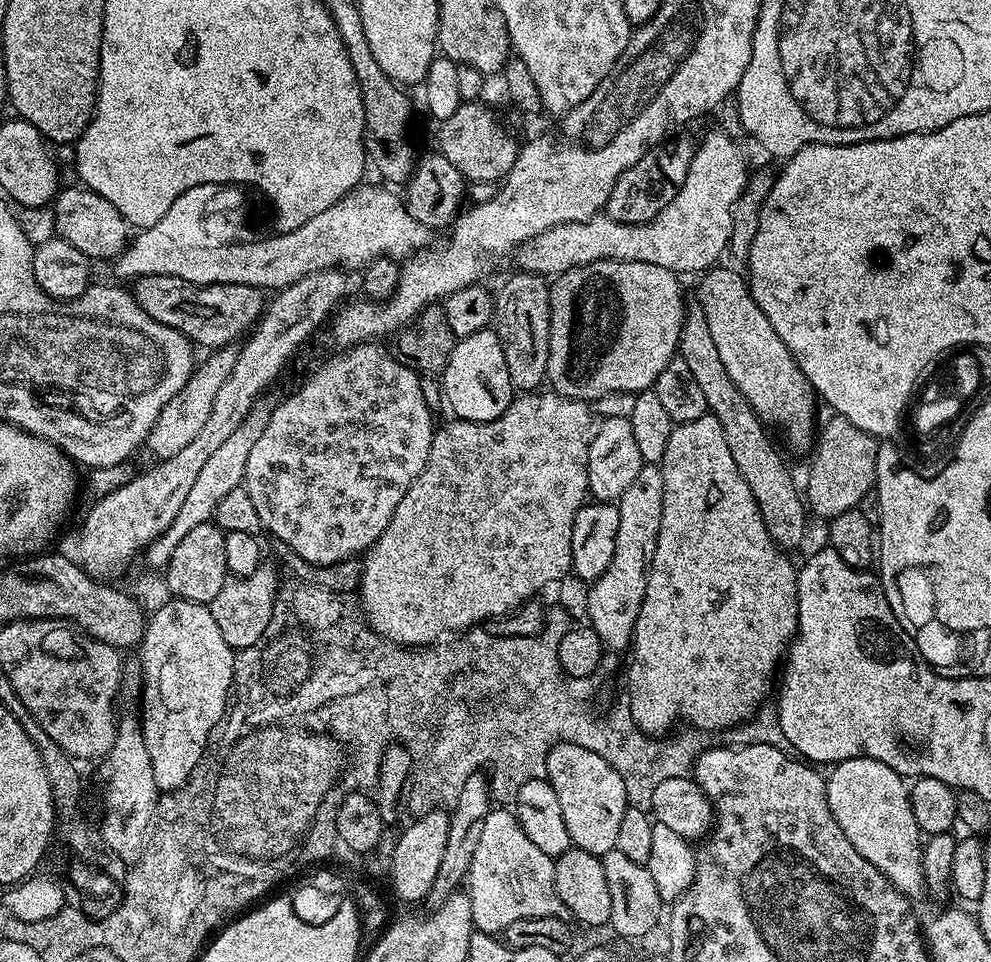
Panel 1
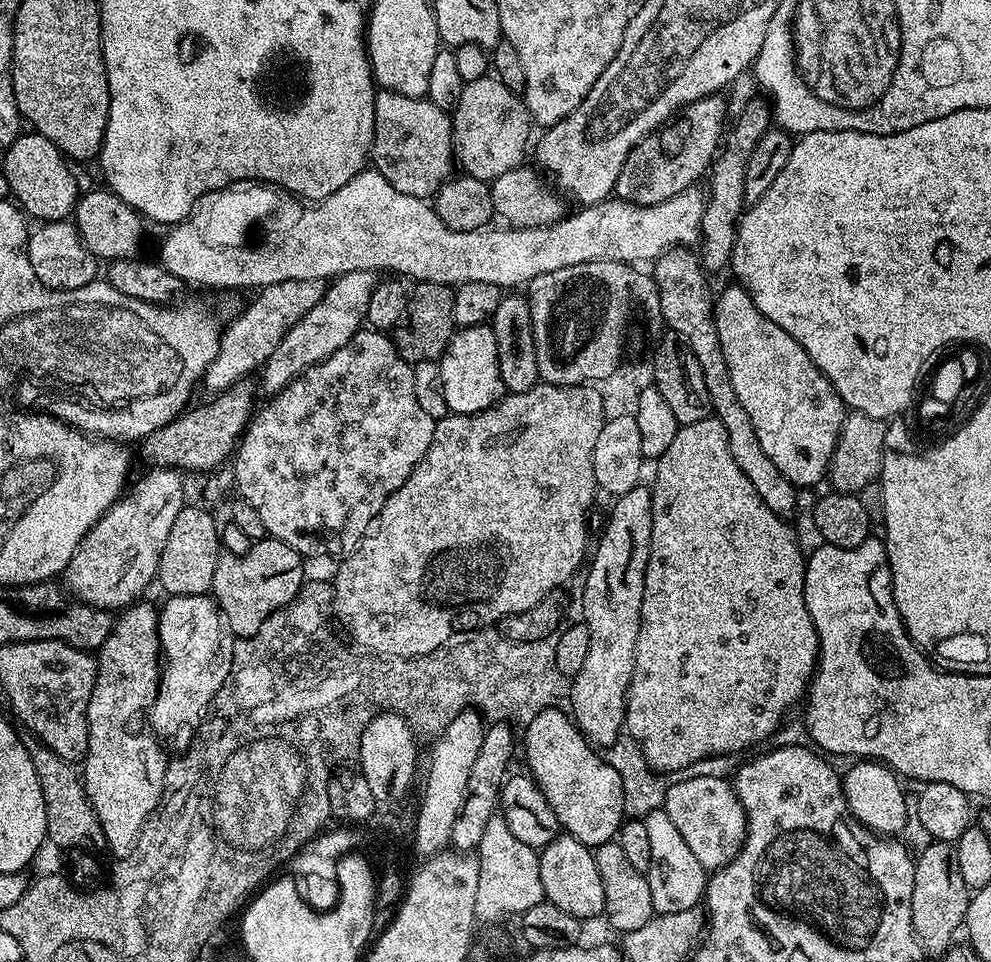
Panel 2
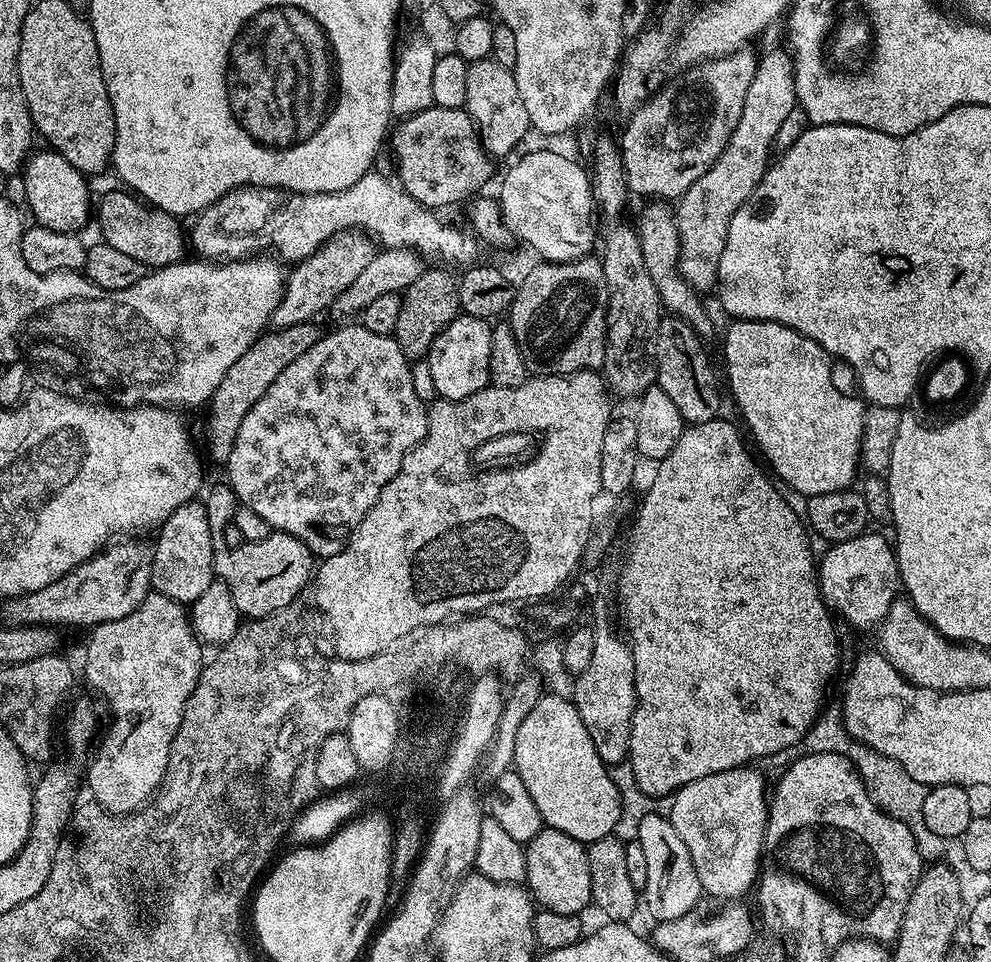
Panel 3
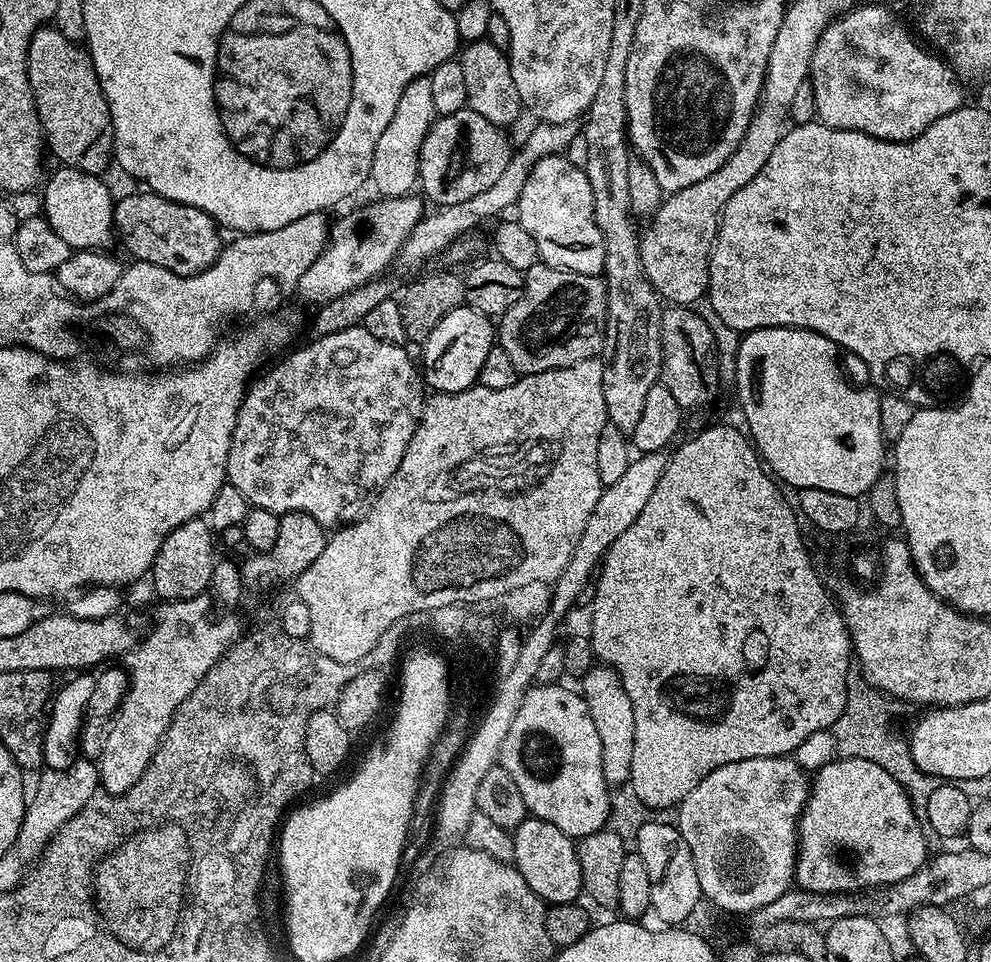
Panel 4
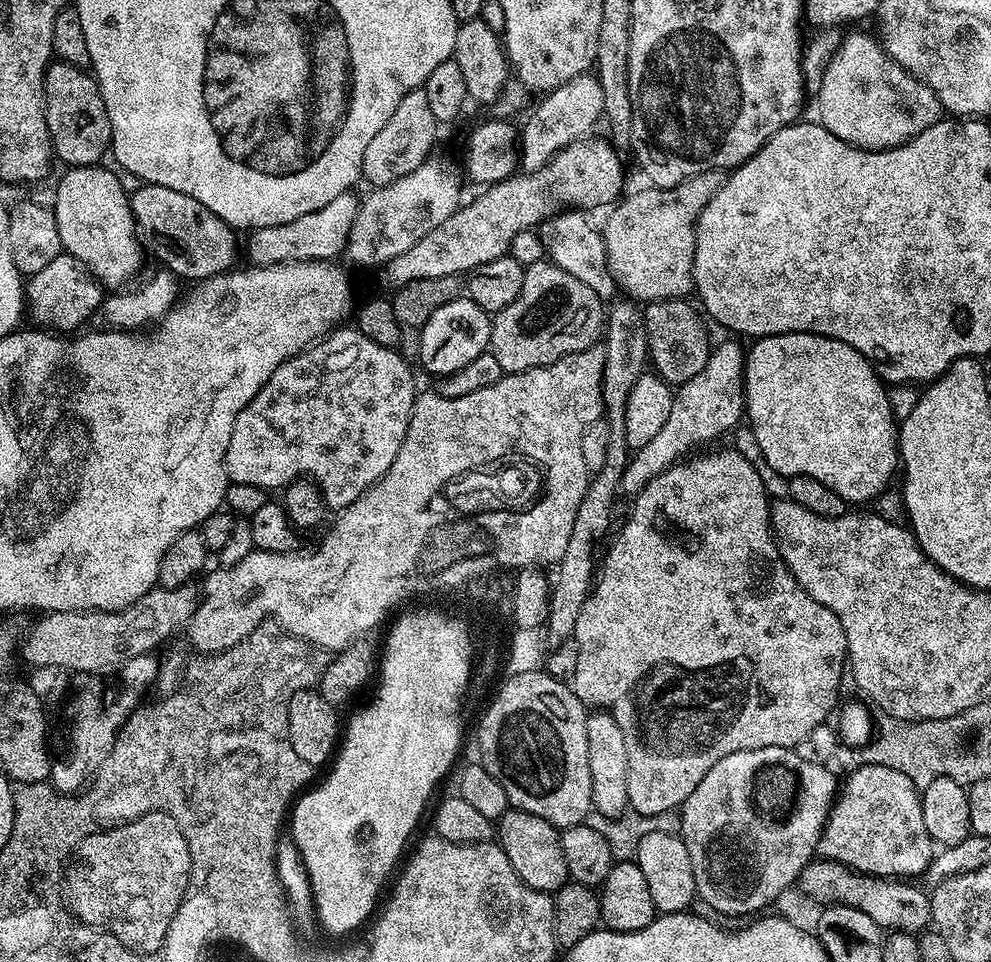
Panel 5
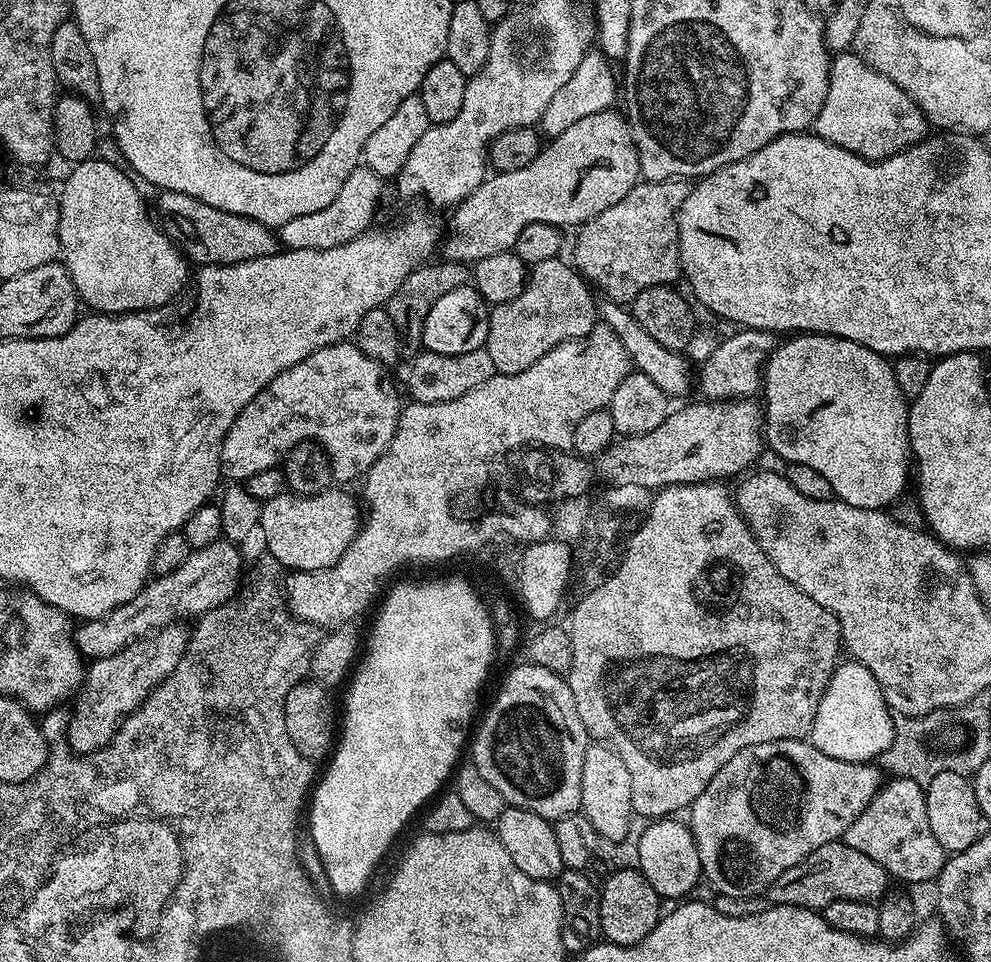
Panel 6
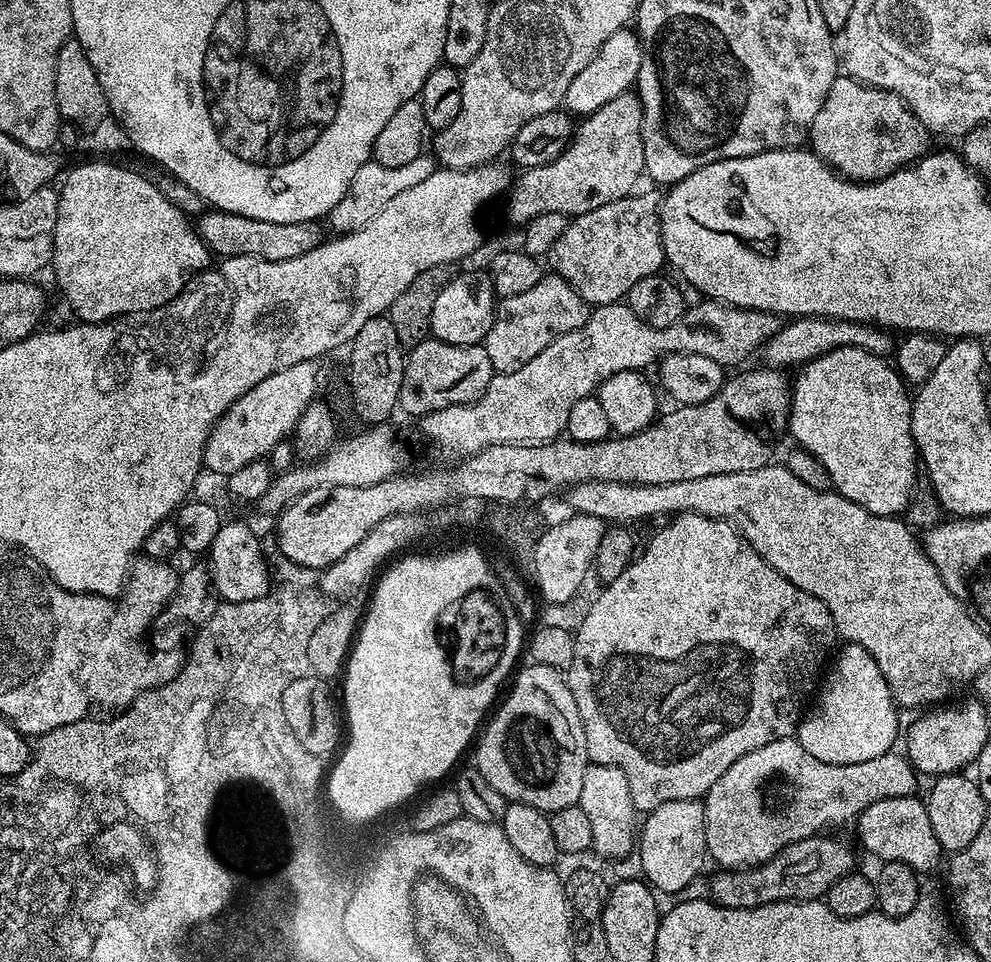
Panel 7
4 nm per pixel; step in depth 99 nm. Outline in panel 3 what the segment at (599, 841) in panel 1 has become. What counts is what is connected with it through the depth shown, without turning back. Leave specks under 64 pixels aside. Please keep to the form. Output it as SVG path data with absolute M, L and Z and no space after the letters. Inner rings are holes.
M544 698L538 711L525 718L518 730L514 768L520 773L522 782L526 782L526 790L530 790L530 798L534 798L534 806L538 806L547 827L570 834L570 838L585 846L613 835L620 817L620 794L612 781L613 773L592 745L586 726L567 699Z

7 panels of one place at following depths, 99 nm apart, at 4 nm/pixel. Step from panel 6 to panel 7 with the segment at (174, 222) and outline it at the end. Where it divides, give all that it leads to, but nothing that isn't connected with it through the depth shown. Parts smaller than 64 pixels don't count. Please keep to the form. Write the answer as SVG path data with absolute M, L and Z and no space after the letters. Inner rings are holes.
M208 210L199 217L198 231L213 257L253 256L270 262L282 262L286 258L302 258L322 243L321 225L316 222L262 222L262 218L246 218L242 214L230 214Z

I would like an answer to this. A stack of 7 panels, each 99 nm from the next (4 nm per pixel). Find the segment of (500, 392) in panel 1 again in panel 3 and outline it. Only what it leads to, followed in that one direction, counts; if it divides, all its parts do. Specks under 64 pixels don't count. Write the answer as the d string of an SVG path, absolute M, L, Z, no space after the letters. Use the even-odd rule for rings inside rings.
M459 315L438 334L438 338L428 351L426 365L428 376L432 379L432 388L441 400L461 400L478 394L478 390L489 387L490 358L492 357L493 325L487 320L473 316Z

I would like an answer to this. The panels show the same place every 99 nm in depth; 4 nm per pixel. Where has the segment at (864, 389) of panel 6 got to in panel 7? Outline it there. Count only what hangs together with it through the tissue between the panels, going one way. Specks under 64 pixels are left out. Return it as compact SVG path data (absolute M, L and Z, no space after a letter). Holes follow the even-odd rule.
M842 346L808 361L791 381L788 432L803 451L814 454L832 479L832 488L870 514L899 517L908 506L918 475L918 453L912 437L913 397L904 393L905 381L885 357L854 346Z

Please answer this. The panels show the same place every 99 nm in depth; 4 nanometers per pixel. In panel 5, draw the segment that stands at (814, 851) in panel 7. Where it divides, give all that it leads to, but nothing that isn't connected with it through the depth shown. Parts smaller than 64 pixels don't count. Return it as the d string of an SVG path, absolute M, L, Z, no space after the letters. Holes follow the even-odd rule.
M813 859L800 871L798 889L804 896L817 900L817 905L848 904L851 908L862 910L878 922L882 930L899 930L920 934L924 927L929 927L932 918L932 901L923 887L914 888L910 882L899 882L894 878L866 876L854 872L836 860Z

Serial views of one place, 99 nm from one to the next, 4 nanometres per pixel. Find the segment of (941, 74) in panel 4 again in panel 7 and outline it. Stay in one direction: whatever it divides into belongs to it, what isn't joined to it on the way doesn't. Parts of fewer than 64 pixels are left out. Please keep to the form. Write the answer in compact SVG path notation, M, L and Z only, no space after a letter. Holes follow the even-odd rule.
M840 74L830 86L830 94L826 94L826 102L822 102L818 118L814 118L810 148L829 168L835 168L841 176L857 182L871 182L891 176L907 164L915 164L929 151L928 139L928 127L910 111L908 103L901 96L881 88L872 88L869 84L861 84L847 74Z

